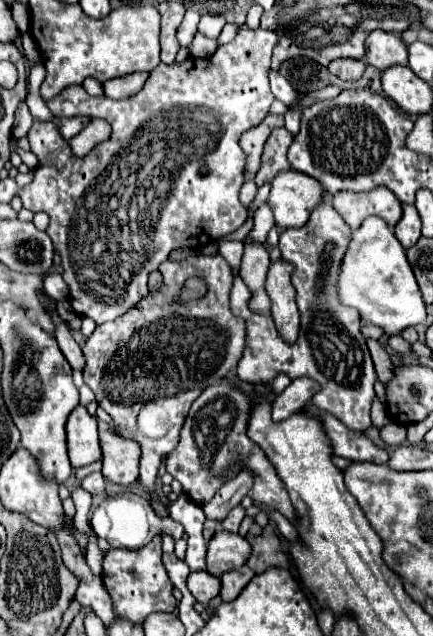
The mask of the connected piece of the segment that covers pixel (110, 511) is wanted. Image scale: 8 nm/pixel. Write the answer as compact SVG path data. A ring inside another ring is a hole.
M118 494L118 496L108 496L104 498L102 504L110 504L110 506L102 506L100 512L98 508L94 510L94 516L90 520L94 532L98 534L98 538L106 538L110 542L112 548L142 548L152 536L156 536L160 532L171 535L175 540L181 538L185 532L184 527L172 520L170 516L158 518L154 514L154 510L150 508L150 502L140 496L140 494Z

